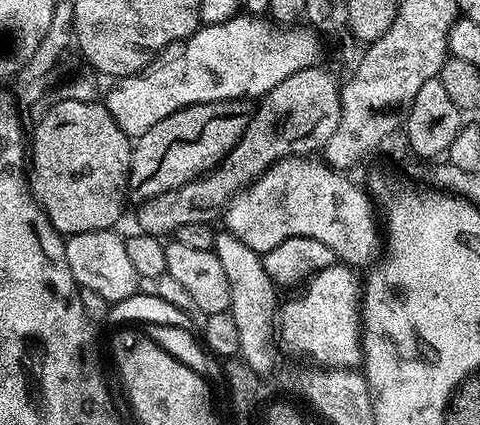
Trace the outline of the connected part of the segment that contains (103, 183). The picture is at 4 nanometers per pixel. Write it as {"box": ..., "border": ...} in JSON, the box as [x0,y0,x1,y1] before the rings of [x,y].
{"box":[28,100,131,233],"border":[[[97,100],[55,102],[35,127],[28,145],[34,196],[58,233],[114,229],[128,202],[131,138]]]}

